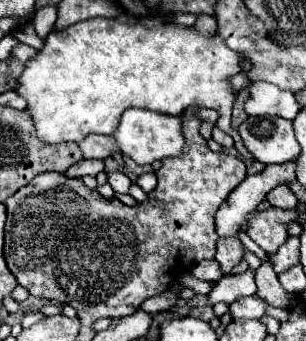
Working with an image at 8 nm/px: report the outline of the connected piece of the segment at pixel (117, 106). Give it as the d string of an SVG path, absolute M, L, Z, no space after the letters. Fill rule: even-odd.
M90 18L68 26L64 32L50 32L44 48L26 64L20 80L18 94L28 100L28 112L34 116L38 136L46 144L80 142L88 134L112 134L126 108L148 108L160 114L180 116L190 106L212 108L220 114L220 128L234 139L237 151L246 159L255 159L245 148L238 132L230 128L230 114L236 102L236 90L230 78L242 72L244 56L226 48L218 34L204 36L194 26L162 24L146 28L140 24L124 24L112 18Z

